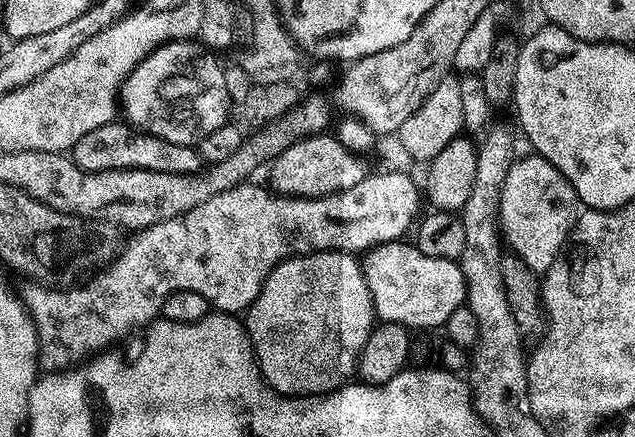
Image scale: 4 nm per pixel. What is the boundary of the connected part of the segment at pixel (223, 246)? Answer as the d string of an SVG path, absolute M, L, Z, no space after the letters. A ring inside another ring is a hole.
M384 170L378 175L366 174L365 179L359 181L359 185L351 185L351 189L318 199L279 195L268 186L256 187L253 181L241 183L226 192L216 193L189 212L130 234L129 244L118 250L115 260L82 287L73 285L68 289L58 289L40 281L27 282L29 284L19 291L19 298L33 319L33 328L37 330L38 368L42 372L52 373L78 366L88 357L110 348L116 339L128 331L152 323L161 315L165 298L176 291L203 293L210 308L221 313L244 313L255 297L259 297L259 289L263 289L267 277L284 259L291 259L294 255L312 255L314 251L364 253L378 243L398 242L404 236L401 234L409 226L409 230L414 226L418 218L417 206L423 203L423 199L418 184L417 187L413 184L412 174Z

